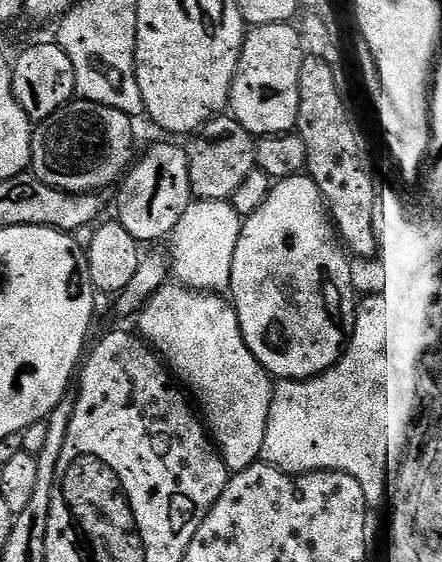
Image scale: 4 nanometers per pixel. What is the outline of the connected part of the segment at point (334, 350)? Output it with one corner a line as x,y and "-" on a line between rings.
307,174
291,176
285,180
275,181
268,197
254,214
250,214
241,223
238,246
234,250
234,266
232,267
232,282
230,285
230,303
238,314
238,322
242,330
242,338
246,338
246,346
258,358
258,362
273,377
280,380
311,380
328,368
332,368
340,360
349,340
350,330
355,326
355,312
358,303
357,293
352,286
350,278
350,256
342,243
327,204
324,203
324,195
318,190
318,186
312,177

